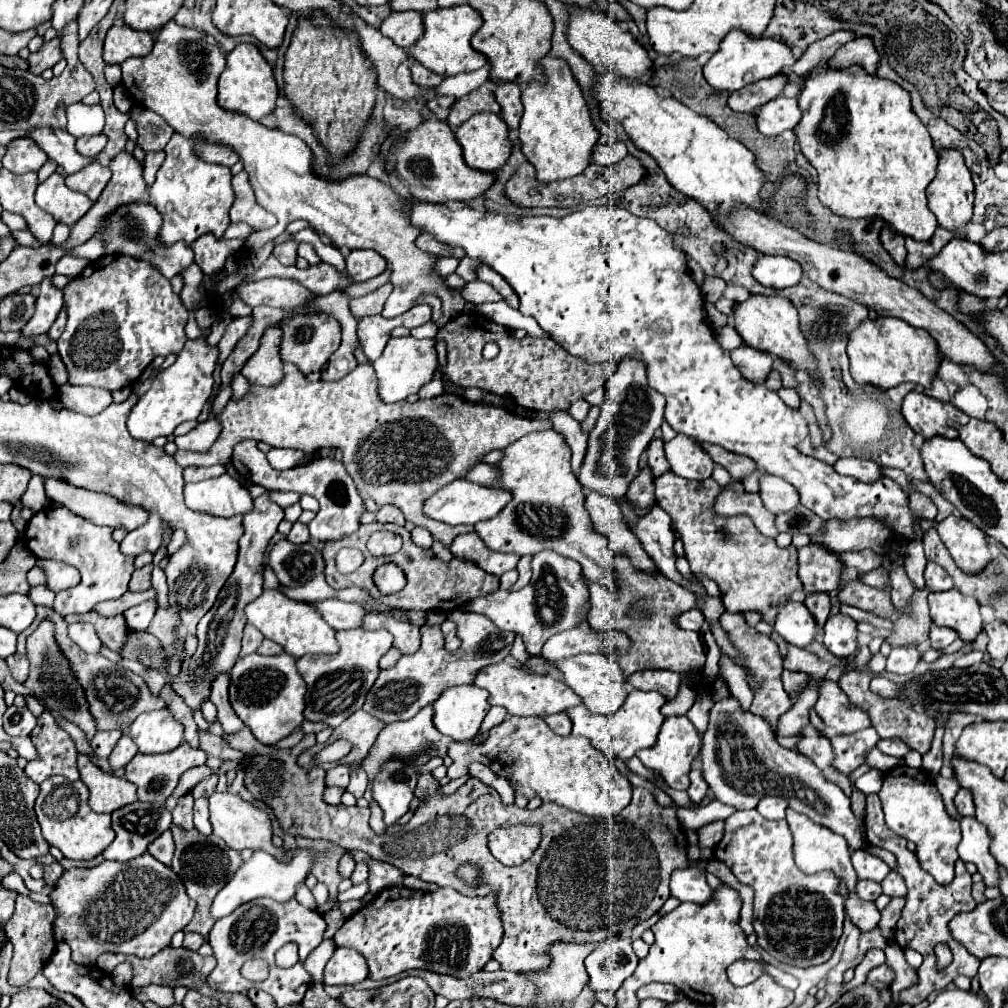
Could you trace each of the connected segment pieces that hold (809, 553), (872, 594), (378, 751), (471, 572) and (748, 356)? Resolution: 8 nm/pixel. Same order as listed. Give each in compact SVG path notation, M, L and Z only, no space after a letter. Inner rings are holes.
M806 545L798 549L798 579L804 593L828 593L840 585L840 559L820 545Z
M860 579L850 581L840 589L840 603L858 607L862 611L870 611L870 613L874 613L878 617L884 617L884 619L890 619L890 615L894 613L890 593L868 587Z
M432 705L424 707L416 717L408 719L408 721L398 721L398 723L390 723L382 729L382 733L378 735L376 743L372 745L372 749L368 751L368 757L362 761L366 773L368 773L368 787L365 791L364 798L369 802L372 802L372 781L374 781L374 775L380 771L380 765L384 761L388 761L388 757L400 757L404 761L408 761L410 765L414 767L422 767L424 763L428 763L428 759L440 755L444 757L444 765L437 767L432 771L433 777L440 781L446 776L447 767L450 765L450 757L446 757L446 749L448 745L452 743L450 737L444 737L434 725L432 725Z
M370 523L370 525L362 525L358 531L354 531L350 537L344 537L340 541L328 541L326 547L324 547L324 561L326 561L326 569L324 569L324 575L326 575L326 583L332 587L332 589L346 589L350 587L350 577L360 577L360 579L368 579L374 575L374 571L384 565L384 563L404 563L404 575L406 575L406 587L396 593L396 595L382 595L376 585L356 585L356 587L362 587L362 589L368 589L370 595L374 599L378 599L380 603L386 603L390 607L400 607L400 609L422 609L422 611L442 611L442 613L450 613L454 609L458 609L460 605L464 605L464 601L470 601L472 597L480 597L480 595L488 595L488 593L494 593L500 585L498 577L496 575L488 575L484 573L478 565L474 563L468 563L468 561L460 561L460 559L452 559L450 563L442 563L440 559L436 557L428 557L428 553L422 553L420 549L416 549L416 545L412 545L412 539L410 539L410 533L404 529L404 527L398 527L398 525L380 525L380 523ZM374 531L392 531L392 533L398 533L402 535L404 543L402 543L402 549L390 557L374 557L366 551L366 541L368 537L374 533ZM342 547L356 547L364 553L364 563L358 567L358 571L350 573L350 575L342 575L336 565L334 565L334 557L338 553L338 549Z
M740 345L730 351L730 355L734 365L748 381L762 385L768 379L772 371L772 357L768 357L766 353L756 353L756 349L748 349L748 345Z

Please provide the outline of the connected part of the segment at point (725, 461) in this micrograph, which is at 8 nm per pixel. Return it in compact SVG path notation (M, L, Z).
M700 443L700 447L712 457L714 463L722 465L736 481L742 481L742 477L746 477L748 473L752 473L756 469L754 461L750 461L744 455L736 455L736 453L730 453L726 449L720 449L718 445L708 445L708 443Z

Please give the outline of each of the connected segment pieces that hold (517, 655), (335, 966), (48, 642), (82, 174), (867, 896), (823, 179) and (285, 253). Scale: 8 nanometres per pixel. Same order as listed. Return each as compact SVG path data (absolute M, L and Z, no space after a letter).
M516 635L516 641L514 641L514 645L512 645L512 651L510 651L510 655L522 665L522 663L526 663L528 661L528 651L524 649L524 643L520 641L520 635Z
M336 947L334 955L328 959L324 967L324 983L326 985L356 985L368 977L364 957L346 947Z
M50 621L40 623L40 627L28 637L26 649L28 649L28 659L30 659L30 677L24 685L28 685L28 689L32 689L44 705L48 705L50 709L56 709L64 719L84 729L84 733L88 733L88 739L92 739L96 733L96 723L92 721L92 715L88 713L88 703L84 701L84 693L80 685L74 681L68 669L68 661L64 661L60 647L56 645L56 639L52 637Z
M94 161L90 165L86 165L84 169L80 169L78 173L66 175L66 185L72 191L80 191L84 195L88 195L92 201L96 201L102 193L102 189L106 187L106 183L110 181L110 169L106 165L102 165L100 161Z
M858 881L856 893L864 901L876 901L882 895L882 887L876 881Z
M818 65L812 75L806 79L806 87L798 97L798 107L802 111L802 119L796 125L796 143L800 145L800 153L810 161L810 165L818 171L818 199L822 201L822 205L826 205L828 209L832 209L832 213L846 217L846 219L862 219L862 217L880 217L886 223L890 223L890 227L904 235L904 237L912 237L914 241L928 241L932 239L938 223L934 213L928 209L928 201L926 201L926 187L930 185L930 181L936 177L936 167L938 167L938 153L932 145L932 139L928 135L926 125L912 113L910 107L910 95L908 91L904 91L900 85L880 79L876 75L868 75L864 73L864 69L842 69L840 73L836 73L836 69L824 69L824 65Z
M286 241L286 243L276 245L274 255L278 257L280 263L284 263L284 265L294 265L294 263L296 263L296 257L298 257L296 249L298 249L298 245L296 245L294 241Z

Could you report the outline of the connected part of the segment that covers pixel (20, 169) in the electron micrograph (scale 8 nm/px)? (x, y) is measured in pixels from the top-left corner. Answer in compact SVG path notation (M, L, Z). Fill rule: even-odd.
M20 139L8 145L2 165L10 173L28 173L28 171L38 171L46 161L48 157L44 157L44 153L40 153L40 149L32 145L32 141Z

